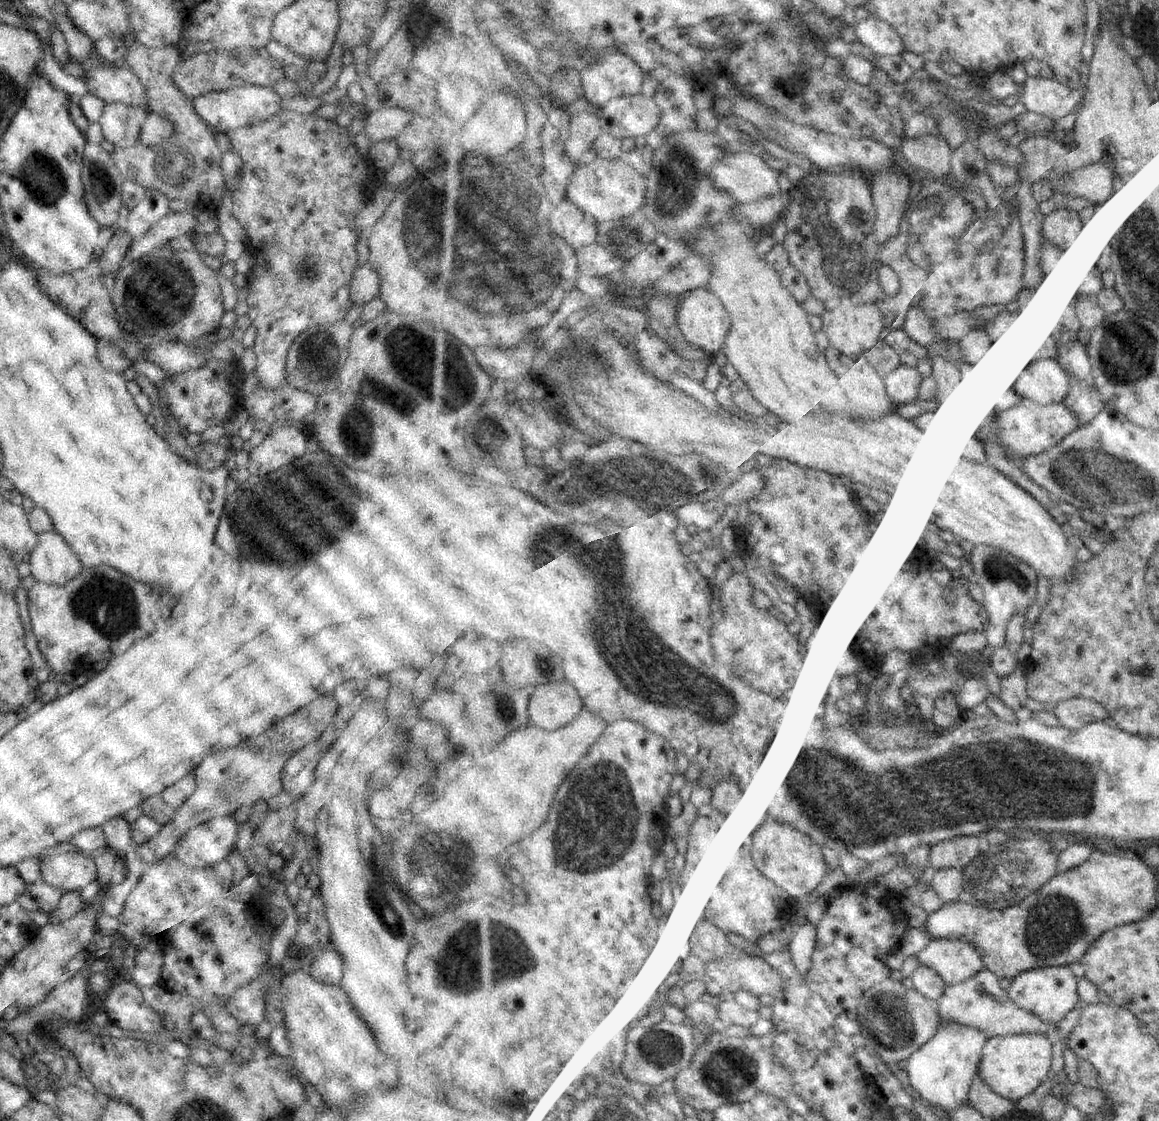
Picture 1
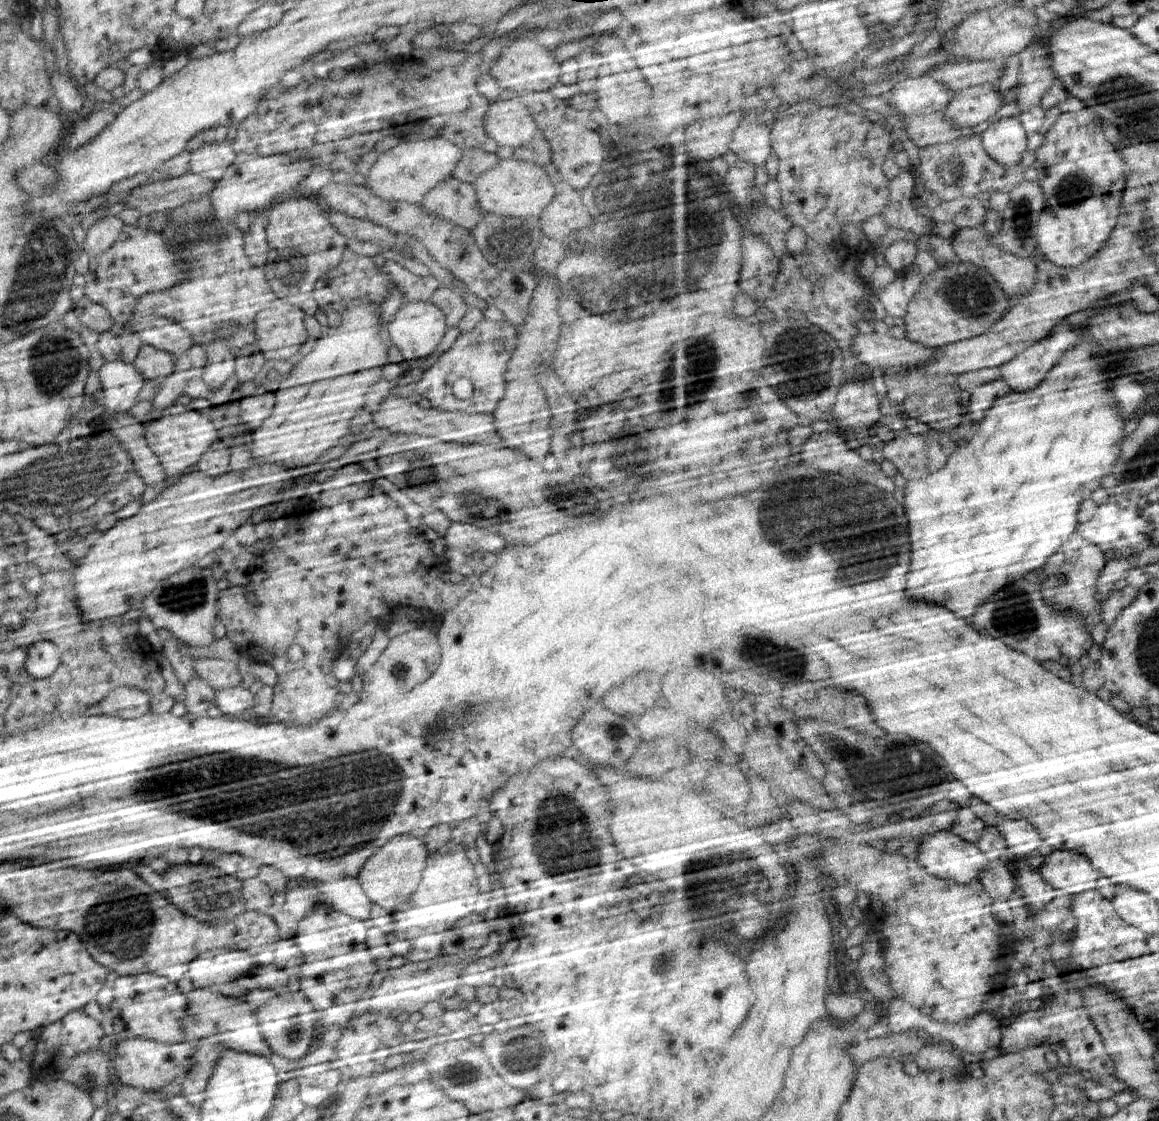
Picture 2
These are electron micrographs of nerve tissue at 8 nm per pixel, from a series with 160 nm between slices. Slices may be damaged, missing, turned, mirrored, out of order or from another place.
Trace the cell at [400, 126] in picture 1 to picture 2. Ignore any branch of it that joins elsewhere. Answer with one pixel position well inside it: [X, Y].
[750, 140]

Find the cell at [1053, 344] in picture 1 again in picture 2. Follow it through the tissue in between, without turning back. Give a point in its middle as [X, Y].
[153, 366]

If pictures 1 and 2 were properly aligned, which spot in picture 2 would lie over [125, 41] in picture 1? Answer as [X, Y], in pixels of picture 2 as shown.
[998, 45]

